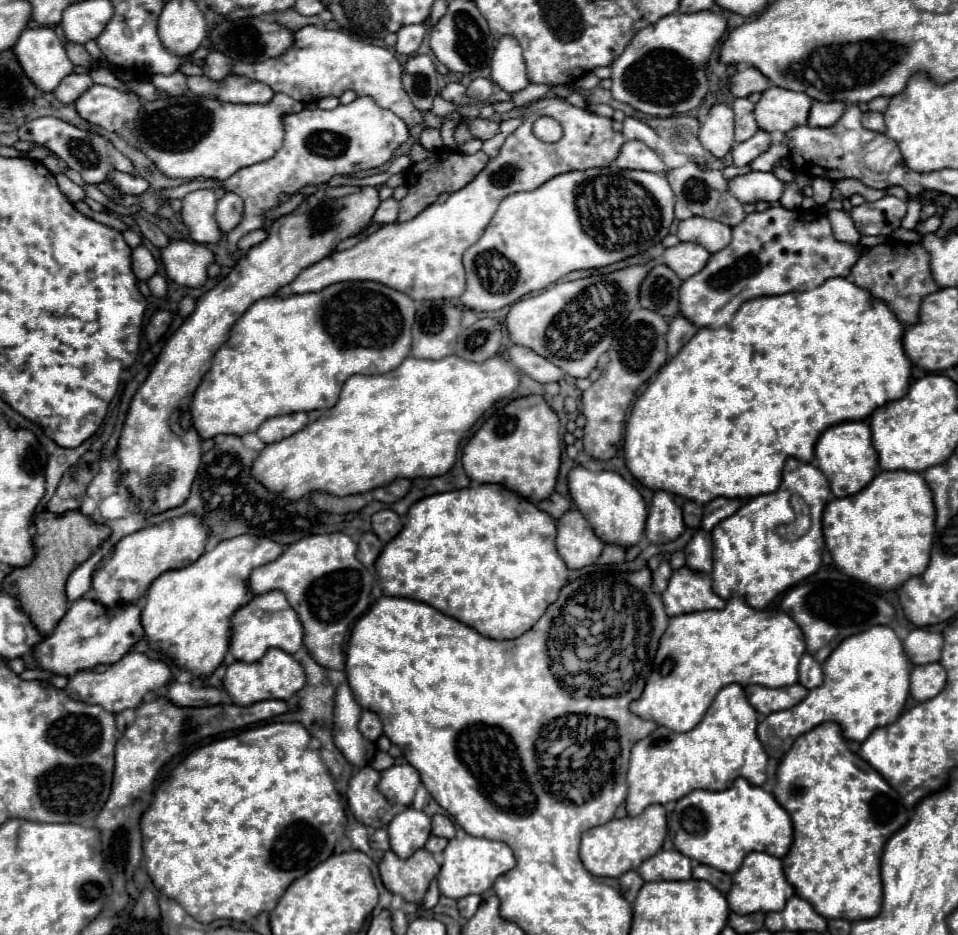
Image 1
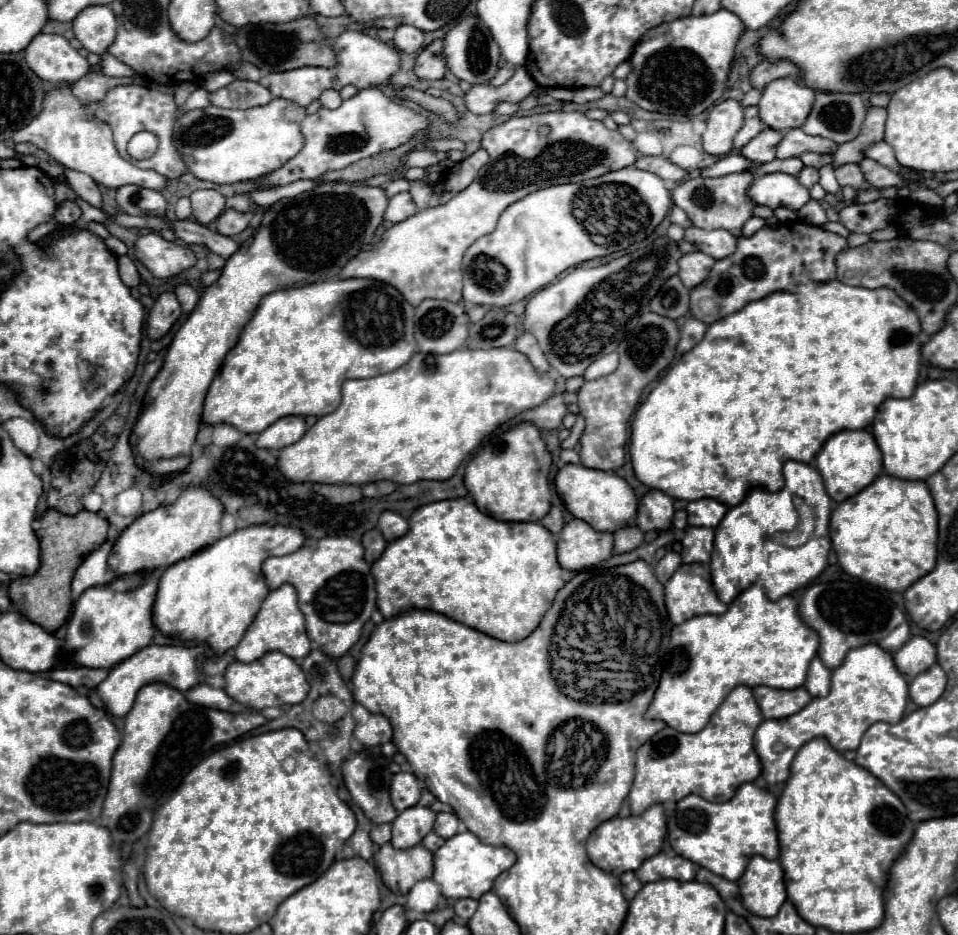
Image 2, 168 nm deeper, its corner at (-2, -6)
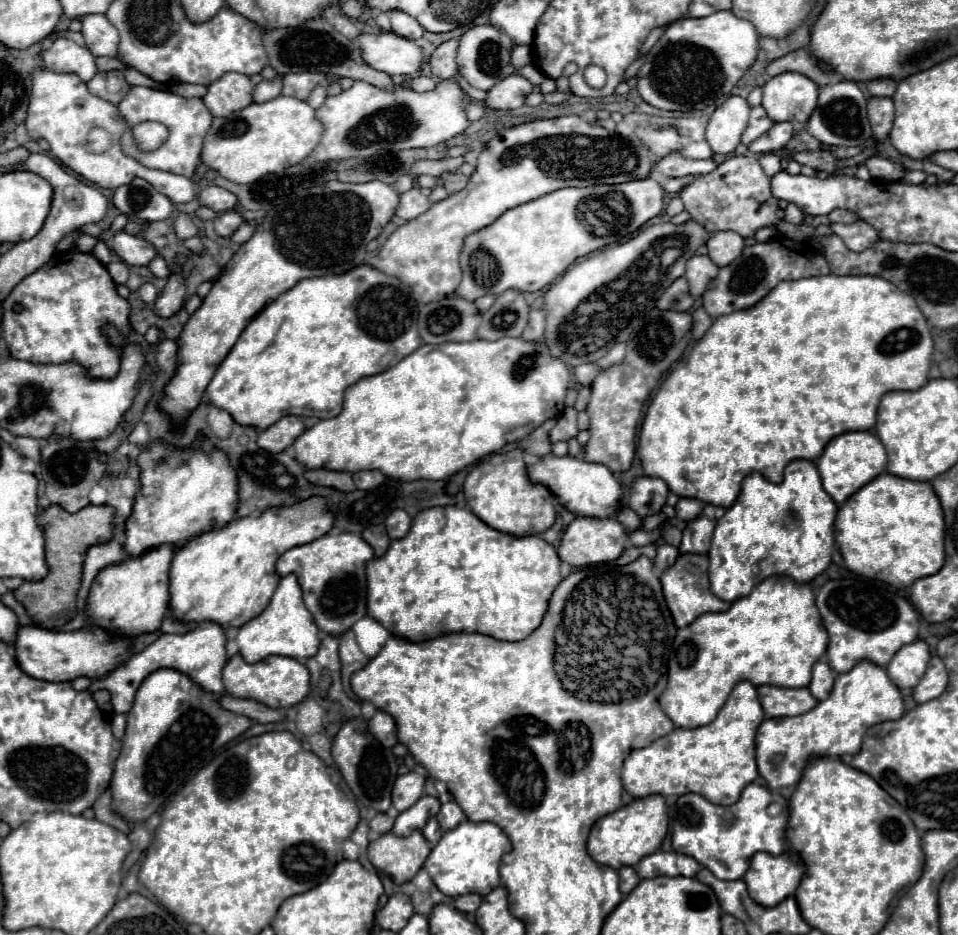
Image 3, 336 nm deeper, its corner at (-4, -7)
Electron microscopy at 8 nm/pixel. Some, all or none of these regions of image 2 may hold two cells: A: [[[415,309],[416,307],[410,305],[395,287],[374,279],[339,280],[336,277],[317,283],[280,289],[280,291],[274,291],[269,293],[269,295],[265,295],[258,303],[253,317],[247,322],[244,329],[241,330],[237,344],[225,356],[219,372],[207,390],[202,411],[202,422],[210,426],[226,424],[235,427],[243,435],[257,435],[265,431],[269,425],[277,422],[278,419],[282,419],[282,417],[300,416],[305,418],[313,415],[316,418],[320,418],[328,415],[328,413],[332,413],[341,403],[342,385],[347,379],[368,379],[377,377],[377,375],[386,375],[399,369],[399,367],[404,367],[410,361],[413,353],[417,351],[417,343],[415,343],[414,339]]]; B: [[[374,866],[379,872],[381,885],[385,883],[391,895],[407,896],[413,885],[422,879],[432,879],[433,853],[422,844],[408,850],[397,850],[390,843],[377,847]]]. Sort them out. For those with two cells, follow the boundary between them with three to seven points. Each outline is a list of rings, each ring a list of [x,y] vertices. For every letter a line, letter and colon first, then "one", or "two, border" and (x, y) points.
A: one
B: one

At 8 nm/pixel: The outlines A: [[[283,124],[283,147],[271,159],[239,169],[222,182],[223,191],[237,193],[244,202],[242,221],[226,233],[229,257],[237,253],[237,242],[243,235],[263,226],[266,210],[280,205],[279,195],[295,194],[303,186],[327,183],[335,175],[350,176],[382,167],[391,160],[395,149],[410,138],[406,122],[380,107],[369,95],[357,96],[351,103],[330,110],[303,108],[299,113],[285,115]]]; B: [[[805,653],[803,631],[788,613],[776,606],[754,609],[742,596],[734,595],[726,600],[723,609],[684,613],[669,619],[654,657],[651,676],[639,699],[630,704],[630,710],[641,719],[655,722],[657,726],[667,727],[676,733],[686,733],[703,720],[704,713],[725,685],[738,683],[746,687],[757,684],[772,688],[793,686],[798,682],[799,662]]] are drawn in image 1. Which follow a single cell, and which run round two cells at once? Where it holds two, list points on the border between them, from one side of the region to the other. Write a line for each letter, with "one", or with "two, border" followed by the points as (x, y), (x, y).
A: one
B: one

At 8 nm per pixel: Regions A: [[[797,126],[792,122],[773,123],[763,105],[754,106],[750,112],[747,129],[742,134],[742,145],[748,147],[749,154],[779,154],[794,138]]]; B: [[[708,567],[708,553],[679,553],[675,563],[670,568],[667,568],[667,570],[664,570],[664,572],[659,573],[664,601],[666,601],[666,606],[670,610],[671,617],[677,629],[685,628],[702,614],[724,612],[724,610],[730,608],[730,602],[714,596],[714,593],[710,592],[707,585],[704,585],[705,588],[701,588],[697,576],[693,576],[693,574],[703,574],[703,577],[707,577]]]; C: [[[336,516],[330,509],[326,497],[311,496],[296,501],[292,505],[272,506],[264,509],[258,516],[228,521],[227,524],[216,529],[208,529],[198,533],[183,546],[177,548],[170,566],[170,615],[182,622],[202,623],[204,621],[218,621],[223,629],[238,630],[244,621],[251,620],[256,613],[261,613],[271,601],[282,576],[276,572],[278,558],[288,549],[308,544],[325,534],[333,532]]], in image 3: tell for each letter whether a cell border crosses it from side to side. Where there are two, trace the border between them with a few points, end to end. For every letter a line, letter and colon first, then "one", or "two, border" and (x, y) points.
A: two, border (774, 123), (761, 134), (747, 146)
B: one
C: one

